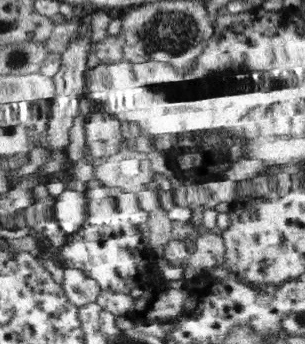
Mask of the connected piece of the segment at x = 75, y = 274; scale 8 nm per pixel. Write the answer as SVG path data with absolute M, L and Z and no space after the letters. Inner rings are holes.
M59 267L63 273L62 286L72 304L80 306L85 302L95 301L101 289L96 279L88 276L82 269Z

